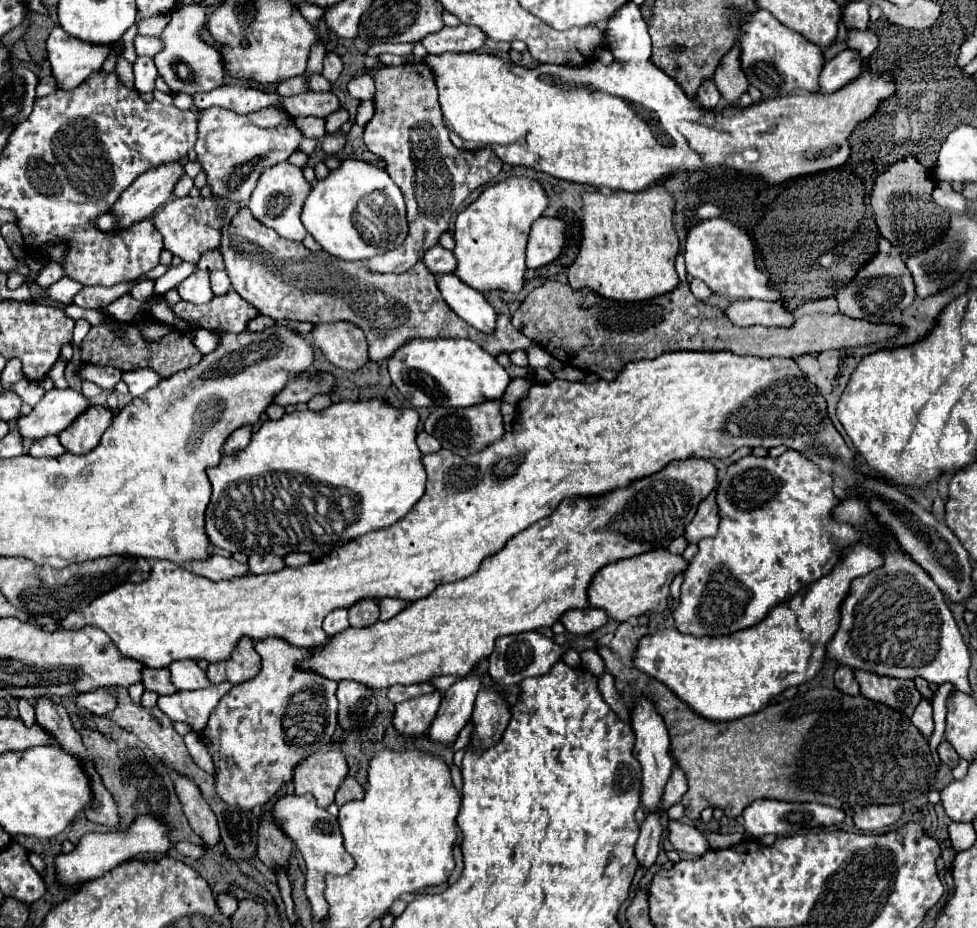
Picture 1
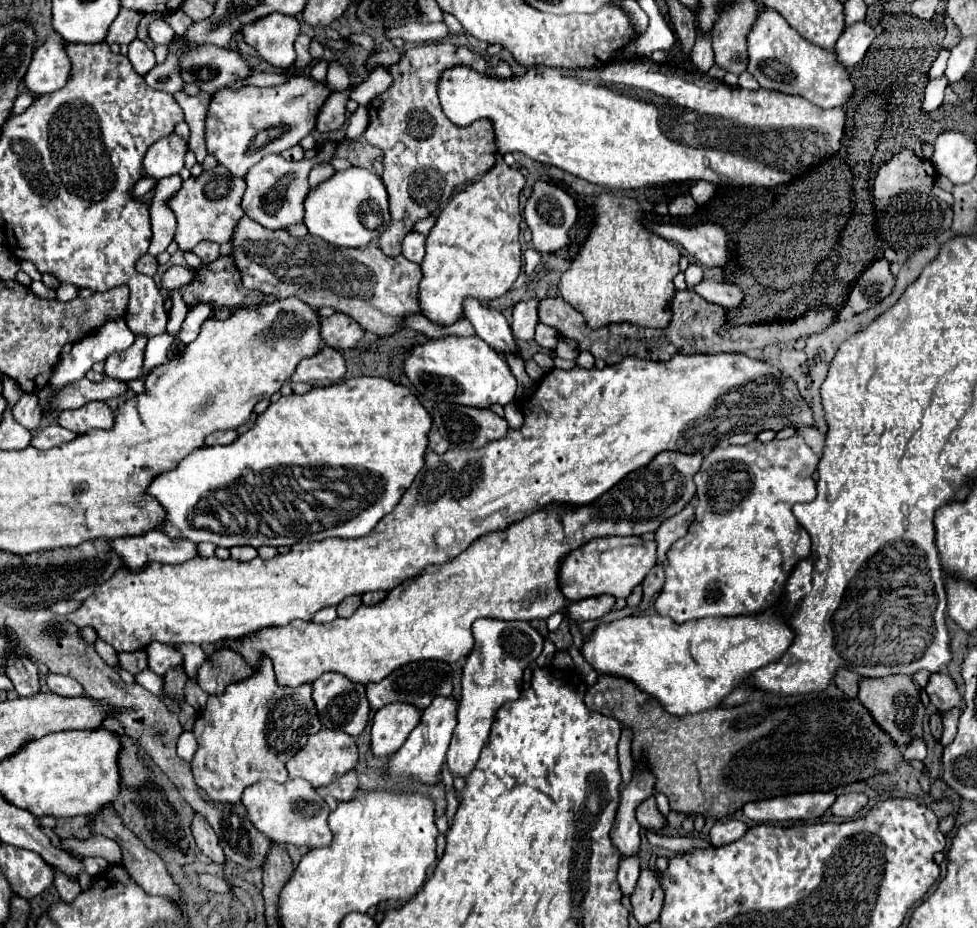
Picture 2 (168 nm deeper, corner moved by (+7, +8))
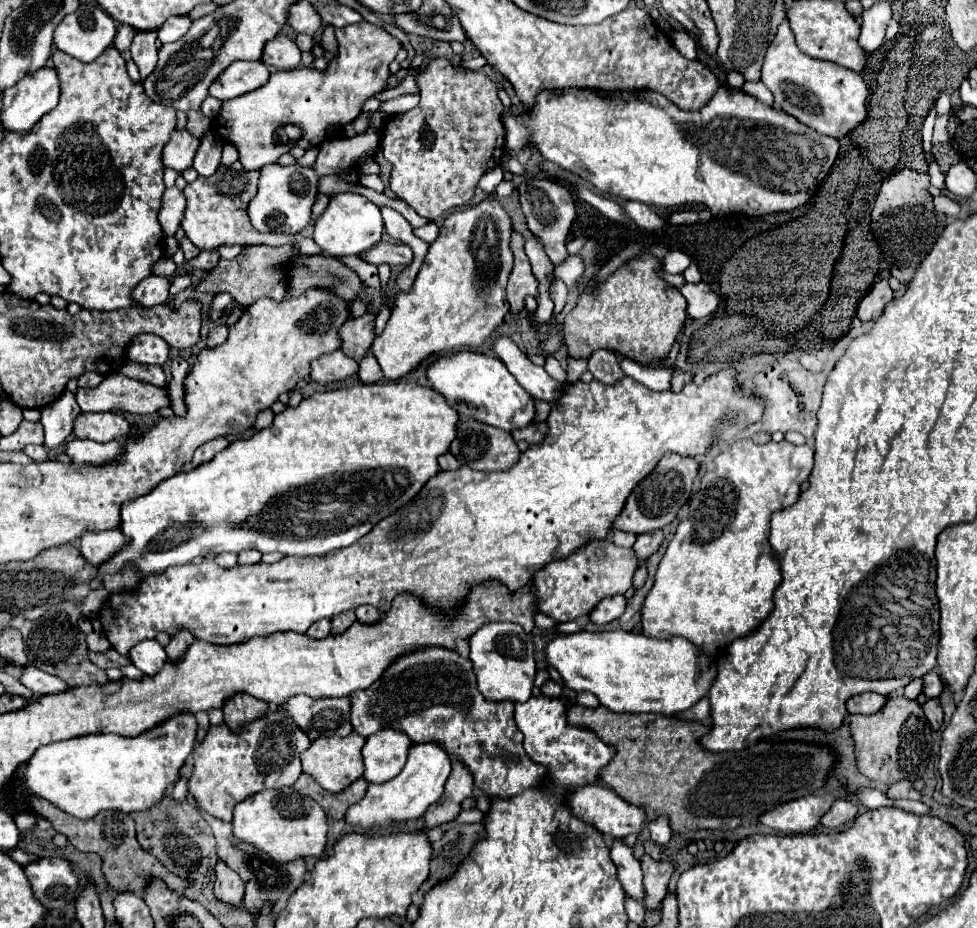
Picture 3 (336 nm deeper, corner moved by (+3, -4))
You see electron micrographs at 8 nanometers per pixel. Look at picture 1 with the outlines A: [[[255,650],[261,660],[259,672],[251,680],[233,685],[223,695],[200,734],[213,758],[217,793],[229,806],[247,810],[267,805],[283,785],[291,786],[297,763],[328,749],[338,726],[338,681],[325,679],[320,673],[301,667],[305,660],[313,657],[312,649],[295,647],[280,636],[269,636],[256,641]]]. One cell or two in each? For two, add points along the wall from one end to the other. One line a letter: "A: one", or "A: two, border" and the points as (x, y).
A: one

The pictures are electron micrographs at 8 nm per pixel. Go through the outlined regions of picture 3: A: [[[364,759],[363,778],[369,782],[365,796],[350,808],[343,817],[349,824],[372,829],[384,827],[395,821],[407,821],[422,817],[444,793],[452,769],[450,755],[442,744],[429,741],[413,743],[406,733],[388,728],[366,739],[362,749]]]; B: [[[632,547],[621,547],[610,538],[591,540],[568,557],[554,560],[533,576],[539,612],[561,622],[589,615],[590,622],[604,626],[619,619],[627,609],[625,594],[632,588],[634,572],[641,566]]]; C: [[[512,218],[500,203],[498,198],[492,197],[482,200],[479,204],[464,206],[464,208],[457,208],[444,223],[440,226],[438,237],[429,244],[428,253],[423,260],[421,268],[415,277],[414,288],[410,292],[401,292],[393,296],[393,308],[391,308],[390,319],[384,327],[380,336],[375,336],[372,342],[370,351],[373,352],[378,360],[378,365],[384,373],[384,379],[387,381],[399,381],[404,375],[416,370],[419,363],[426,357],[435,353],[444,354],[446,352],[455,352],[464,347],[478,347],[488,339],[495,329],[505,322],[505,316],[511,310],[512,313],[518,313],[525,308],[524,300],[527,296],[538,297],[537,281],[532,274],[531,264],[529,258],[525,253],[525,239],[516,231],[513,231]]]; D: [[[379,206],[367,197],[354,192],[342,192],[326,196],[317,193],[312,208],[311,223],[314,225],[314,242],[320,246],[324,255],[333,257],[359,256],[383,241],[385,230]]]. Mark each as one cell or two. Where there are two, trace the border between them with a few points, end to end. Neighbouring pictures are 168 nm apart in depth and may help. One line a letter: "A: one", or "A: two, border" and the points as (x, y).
A: two, border (412, 742), (405, 763), (394, 777), (378, 784), (369, 783)
B: two, border (623, 595), (616, 594), (605, 597), (589, 612), (589, 615)
C: two, border (513, 231), (510, 238), (513, 263), (505, 287), (506, 298), (511, 309)
D: two, border (330, 196), (325, 208), (314, 223)

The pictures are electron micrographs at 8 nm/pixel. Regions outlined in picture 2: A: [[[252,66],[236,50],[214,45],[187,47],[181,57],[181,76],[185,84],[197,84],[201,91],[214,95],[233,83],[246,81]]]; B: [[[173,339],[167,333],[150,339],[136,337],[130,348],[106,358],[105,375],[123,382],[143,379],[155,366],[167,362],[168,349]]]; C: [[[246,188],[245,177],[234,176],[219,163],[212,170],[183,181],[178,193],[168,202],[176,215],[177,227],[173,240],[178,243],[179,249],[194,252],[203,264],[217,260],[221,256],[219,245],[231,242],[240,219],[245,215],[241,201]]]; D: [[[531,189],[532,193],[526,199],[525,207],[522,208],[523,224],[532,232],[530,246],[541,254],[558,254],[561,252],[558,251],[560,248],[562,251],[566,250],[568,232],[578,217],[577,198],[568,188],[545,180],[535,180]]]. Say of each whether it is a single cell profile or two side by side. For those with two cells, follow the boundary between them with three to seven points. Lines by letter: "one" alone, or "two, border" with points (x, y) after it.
A: one
B: two, border (148, 339), (144, 348), (142, 365), (145, 374)
C: two, border (219, 244), (214, 241), (203, 240), (192, 250)
D: one

